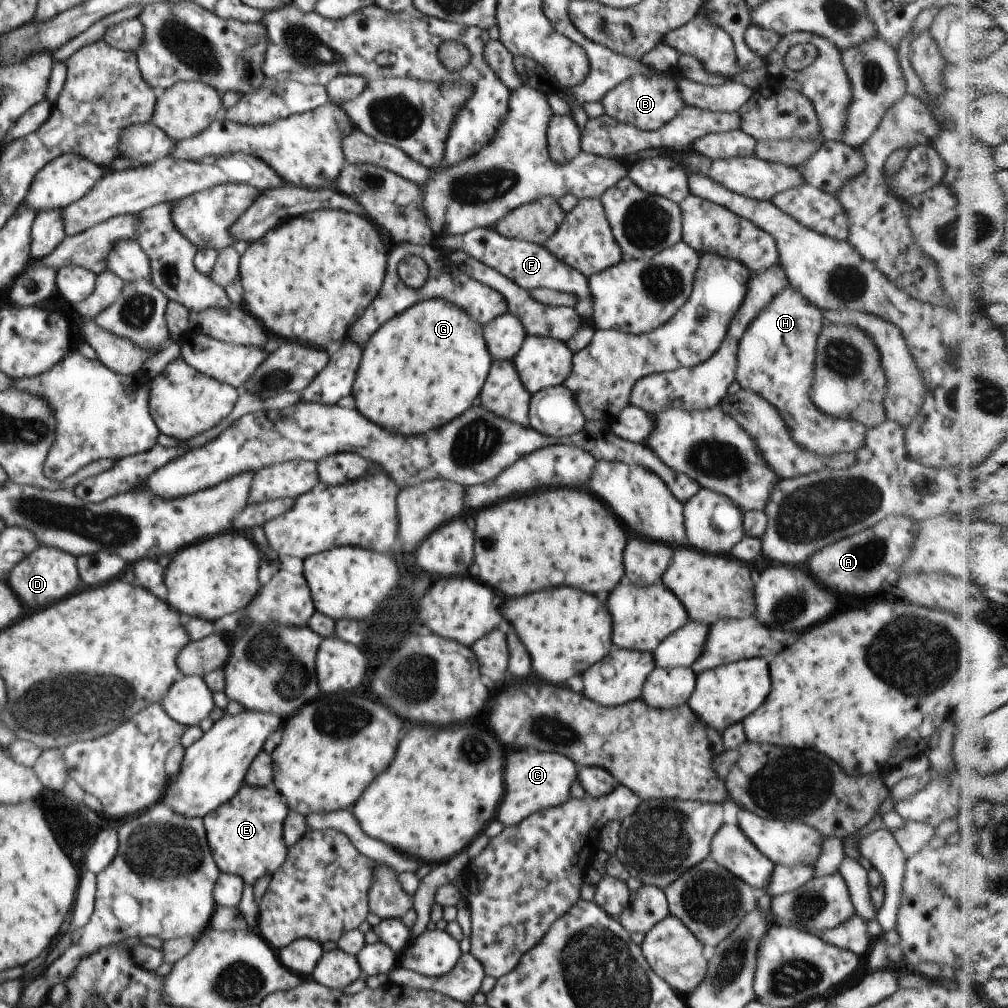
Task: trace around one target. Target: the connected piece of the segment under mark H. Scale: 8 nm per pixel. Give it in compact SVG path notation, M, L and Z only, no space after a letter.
M792 286L781 290L742 335L734 379L778 409L790 436L804 450L815 455L855 452L865 445L867 428L854 419L825 415L810 398L816 343L824 323L823 312Z

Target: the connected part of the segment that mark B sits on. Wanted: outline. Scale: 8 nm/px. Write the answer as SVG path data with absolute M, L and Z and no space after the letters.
M670 70L663 75L648 73L647 75L634 75L610 89L601 99L605 114L621 123L637 126L643 131L655 131L664 123L671 121L680 109L686 104L677 84L673 81L675 76L684 78L679 71Z

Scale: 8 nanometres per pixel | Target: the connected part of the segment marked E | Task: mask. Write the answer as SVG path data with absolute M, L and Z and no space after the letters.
M242 785L240 790L216 810L203 818L207 841L221 873L238 875L246 884L253 884L264 874L272 874L284 862L288 847L283 840L283 822L290 812L285 798L273 786L253 787Z

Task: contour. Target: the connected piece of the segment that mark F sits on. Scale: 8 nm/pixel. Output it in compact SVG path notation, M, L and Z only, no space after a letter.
M487 227L472 229L463 235L436 237L432 246L448 250L450 254L464 251L468 256L501 272L527 291L542 287L573 294L576 297L575 308L578 314L588 325L592 325L594 332L598 330L593 324L593 296L589 287L589 278L578 269L560 260L546 247L528 241L506 238L493 228Z

